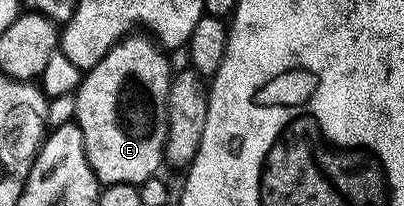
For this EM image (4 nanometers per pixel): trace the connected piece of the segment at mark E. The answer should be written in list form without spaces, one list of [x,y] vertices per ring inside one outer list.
[[[128,34],[123,37],[122,40],[119,41],[118,44],[114,44],[112,48],[105,54],[105,58],[101,58],[101,62],[97,62],[97,66],[93,66],[92,68],[86,69],[85,75],[80,79],[79,88],[76,92],[73,93],[75,98],[75,118],[74,123],[79,125],[79,129],[81,130],[81,134],[85,138],[85,154],[89,158],[89,162],[91,163],[91,169],[95,171],[95,176],[99,179],[100,185],[106,186],[109,184],[133,184],[133,185],[141,185],[145,181],[147,181],[151,176],[156,175],[160,170],[159,167],[164,167],[165,157],[163,151],[165,150],[165,146],[167,145],[167,103],[169,102],[169,86],[171,85],[171,78],[173,75],[173,67],[171,68],[171,64],[167,61],[168,53],[164,51],[162,47],[150,35],[142,34],[143,36],[135,36],[136,34]]]

